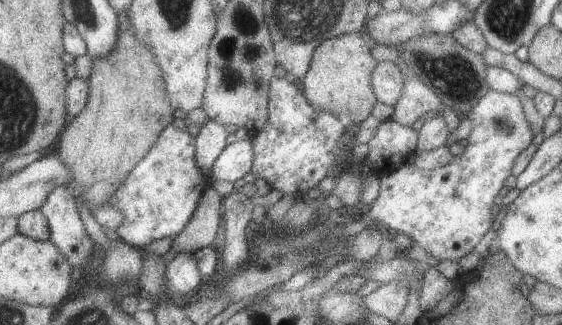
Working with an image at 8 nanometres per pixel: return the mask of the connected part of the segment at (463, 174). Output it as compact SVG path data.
M489 89L479 98L479 102L467 112L466 118L471 120L471 132L467 136L467 146L458 156L443 167L427 171L412 166L401 165L397 170L379 176L379 192L377 200L369 211L369 218L387 226L392 234L401 233L409 236L412 245L418 245L429 252L437 260L457 260L465 256L487 234L495 216L491 214L493 200L505 191L503 182L511 172L511 164L515 156L527 148L533 134L529 123L523 115L521 102L517 95L500 93Z

